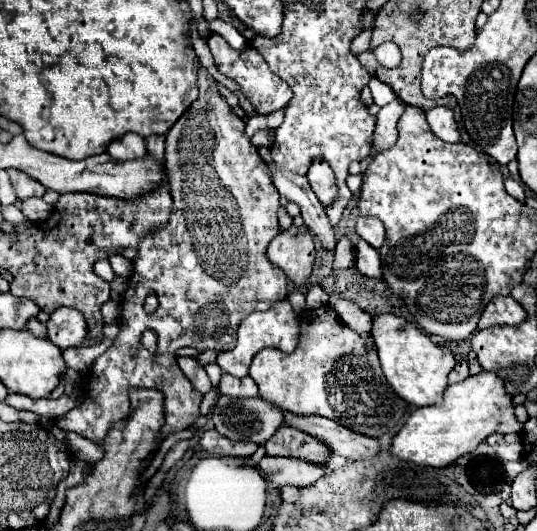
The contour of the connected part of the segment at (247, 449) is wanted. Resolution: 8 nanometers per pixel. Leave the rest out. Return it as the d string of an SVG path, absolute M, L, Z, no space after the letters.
M207 430L203 434L201 448L213 456L241 456L241 458L249 458L257 450L253 442L233 442L229 438L223 438L215 430Z

